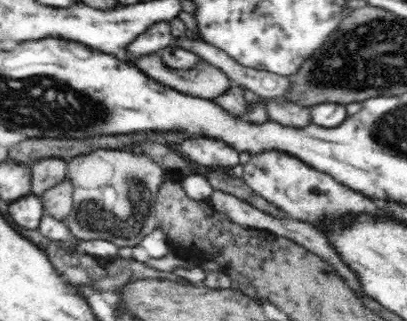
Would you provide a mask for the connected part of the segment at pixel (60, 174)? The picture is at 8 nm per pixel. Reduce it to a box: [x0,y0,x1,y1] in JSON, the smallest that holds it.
[30,157,68,196]

